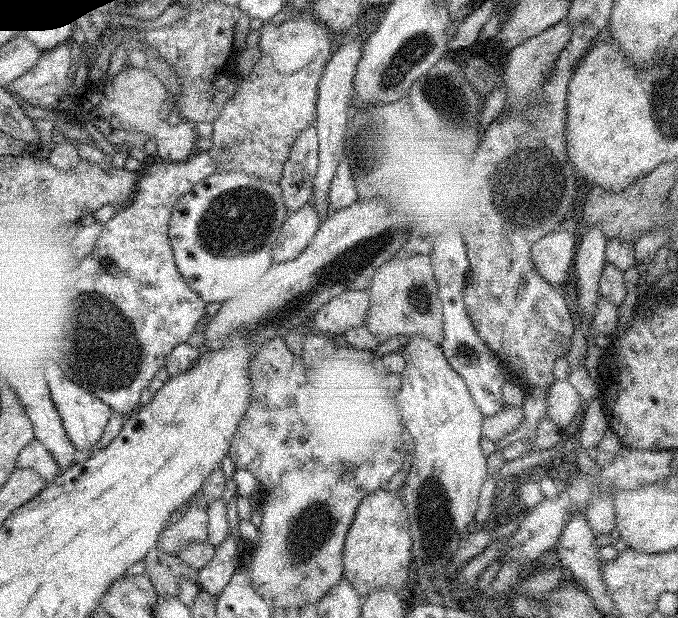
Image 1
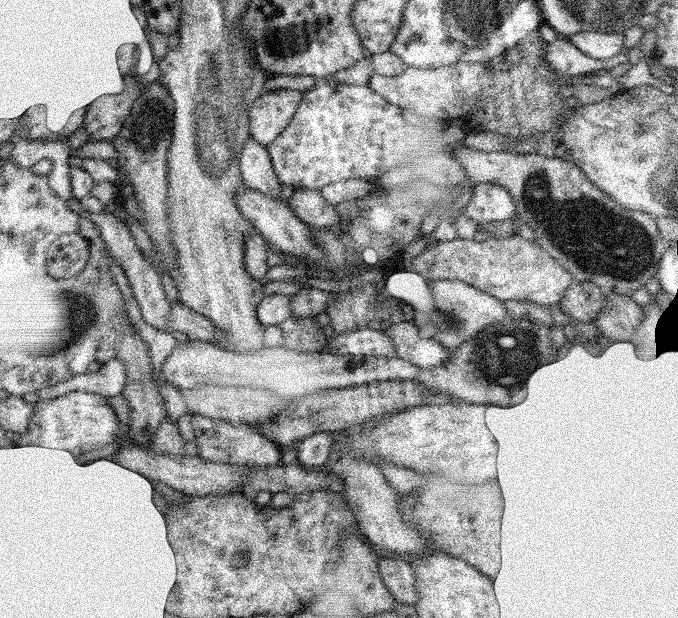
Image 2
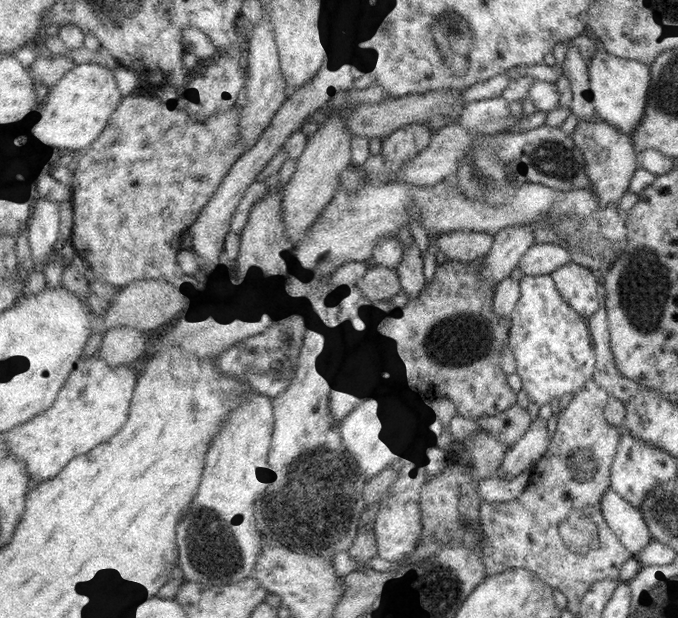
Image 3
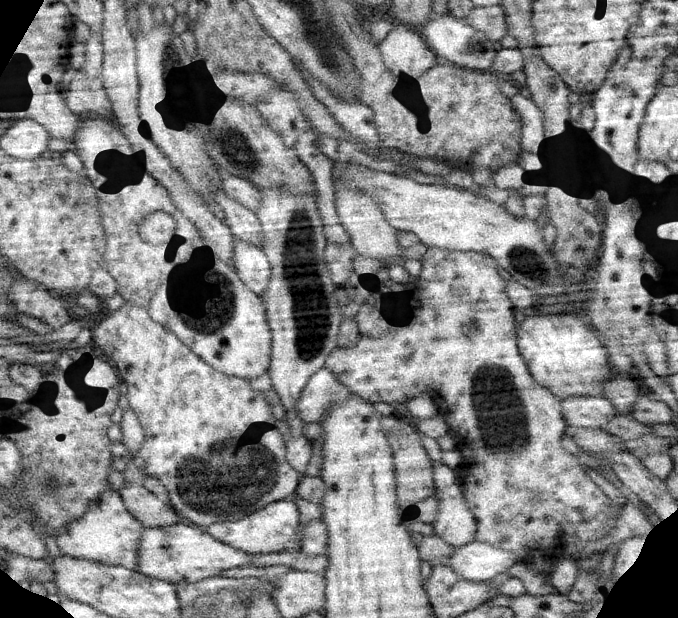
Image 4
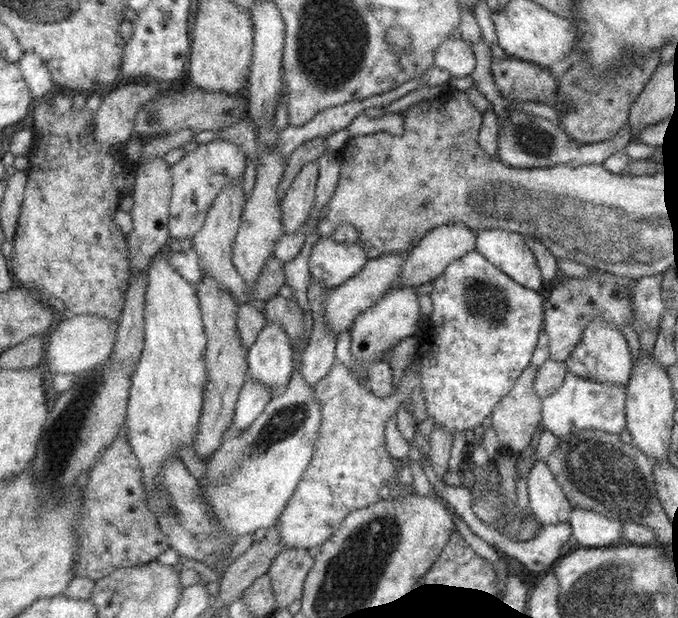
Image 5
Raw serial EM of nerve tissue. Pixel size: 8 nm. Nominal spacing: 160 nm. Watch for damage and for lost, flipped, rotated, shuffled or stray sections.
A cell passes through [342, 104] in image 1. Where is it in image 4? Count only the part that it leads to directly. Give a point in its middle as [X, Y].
[243, 227]

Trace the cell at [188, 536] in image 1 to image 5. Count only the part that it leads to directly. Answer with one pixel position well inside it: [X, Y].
[392, 189]

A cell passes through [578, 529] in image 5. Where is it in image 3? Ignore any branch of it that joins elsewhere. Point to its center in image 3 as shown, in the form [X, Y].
[627, 524]

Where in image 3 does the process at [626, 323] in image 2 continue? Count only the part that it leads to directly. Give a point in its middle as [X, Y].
[365, 588]

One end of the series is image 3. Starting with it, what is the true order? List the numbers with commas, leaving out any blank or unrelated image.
3, 2, 5, 4, 1

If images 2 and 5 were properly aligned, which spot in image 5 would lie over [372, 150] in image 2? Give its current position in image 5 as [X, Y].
[471, 357]

